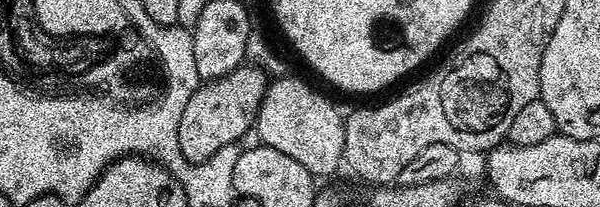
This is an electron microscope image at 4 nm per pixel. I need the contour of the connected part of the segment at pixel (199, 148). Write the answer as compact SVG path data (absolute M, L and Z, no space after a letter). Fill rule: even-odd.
M248 62L235 68L228 76L201 83L190 94L178 124L178 146L187 163L206 162L218 154L222 146L236 144L247 132L253 131L262 98L270 83L269 77L264 77L264 72L263 67Z

